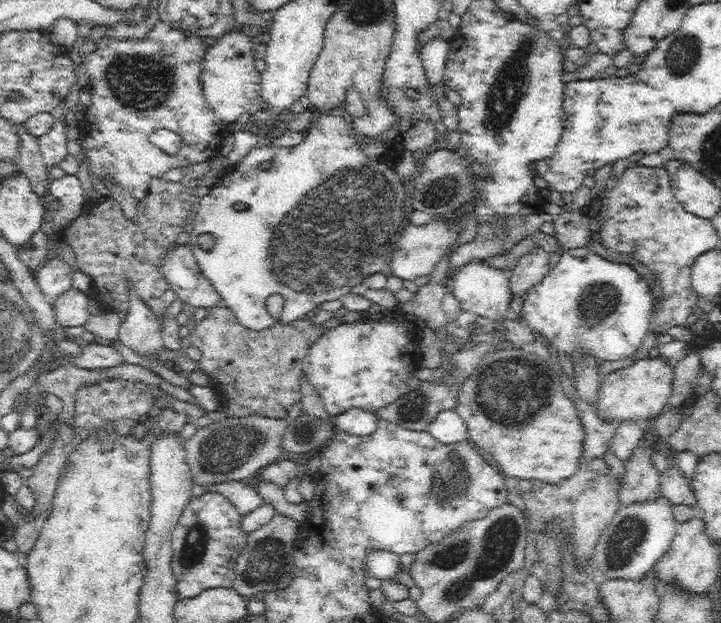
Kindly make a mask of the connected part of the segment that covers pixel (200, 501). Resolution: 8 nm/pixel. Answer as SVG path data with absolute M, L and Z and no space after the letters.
M207 492L188 501L177 530L171 535L169 569L175 580L175 598L178 601L192 598L210 587L233 586L234 565L247 539L247 535L239 527L240 517L241 514L236 511L234 504L219 492Z

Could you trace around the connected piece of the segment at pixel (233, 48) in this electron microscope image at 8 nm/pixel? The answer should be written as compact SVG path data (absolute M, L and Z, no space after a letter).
M242 31L228 32L209 48L202 66L202 84L208 104L218 118L228 123L236 121L241 114L250 112L254 98L261 92L261 73L254 66L256 59L252 55L252 44Z

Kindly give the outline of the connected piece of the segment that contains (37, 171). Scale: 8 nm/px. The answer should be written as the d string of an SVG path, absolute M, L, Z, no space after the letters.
M19 128L18 133L22 137L22 148L20 148L20 154L18 154L22 167L18 169L28 175L33 191L43 201L49 195L48 188L51 181L48 164L43 161L42 153L35 139L36 136L28 134L21 128Z

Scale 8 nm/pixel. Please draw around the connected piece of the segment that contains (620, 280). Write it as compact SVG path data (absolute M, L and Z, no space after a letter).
M585 246L564 249L556 266L548 269L541 282L528 290L527 295L521 316L530 328L543 334L543 339L558 357L570 353L564 350L574 350L574 346L580 343L604 362L624 359L634 354L642 344L653 318L654 294L648 278L642 276L630 262L609 262Z

